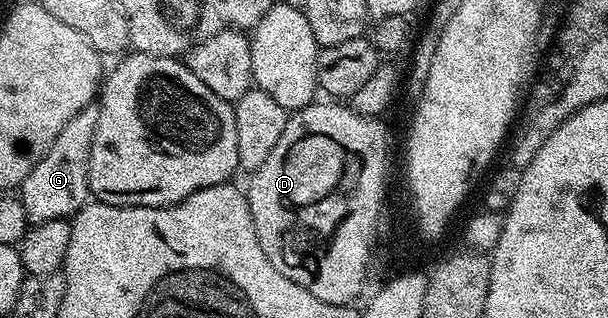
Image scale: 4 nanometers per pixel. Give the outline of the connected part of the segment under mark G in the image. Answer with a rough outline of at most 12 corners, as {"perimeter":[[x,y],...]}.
{"perimeter":[[83,107],[19,186],[30,225],[90,200],[99,119]]}

